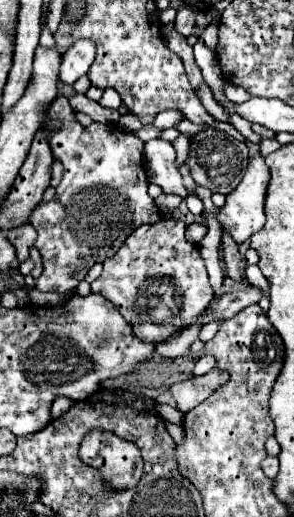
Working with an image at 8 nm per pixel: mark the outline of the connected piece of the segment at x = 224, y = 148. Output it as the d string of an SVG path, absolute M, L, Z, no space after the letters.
M207 129L195 135L195 141L191 143L191 153L187 159L191 177L195 179L195 183L211 189L213 193L223 193L223 195L229 195L241 183L247 163L249 163L247 145L215 129Z

